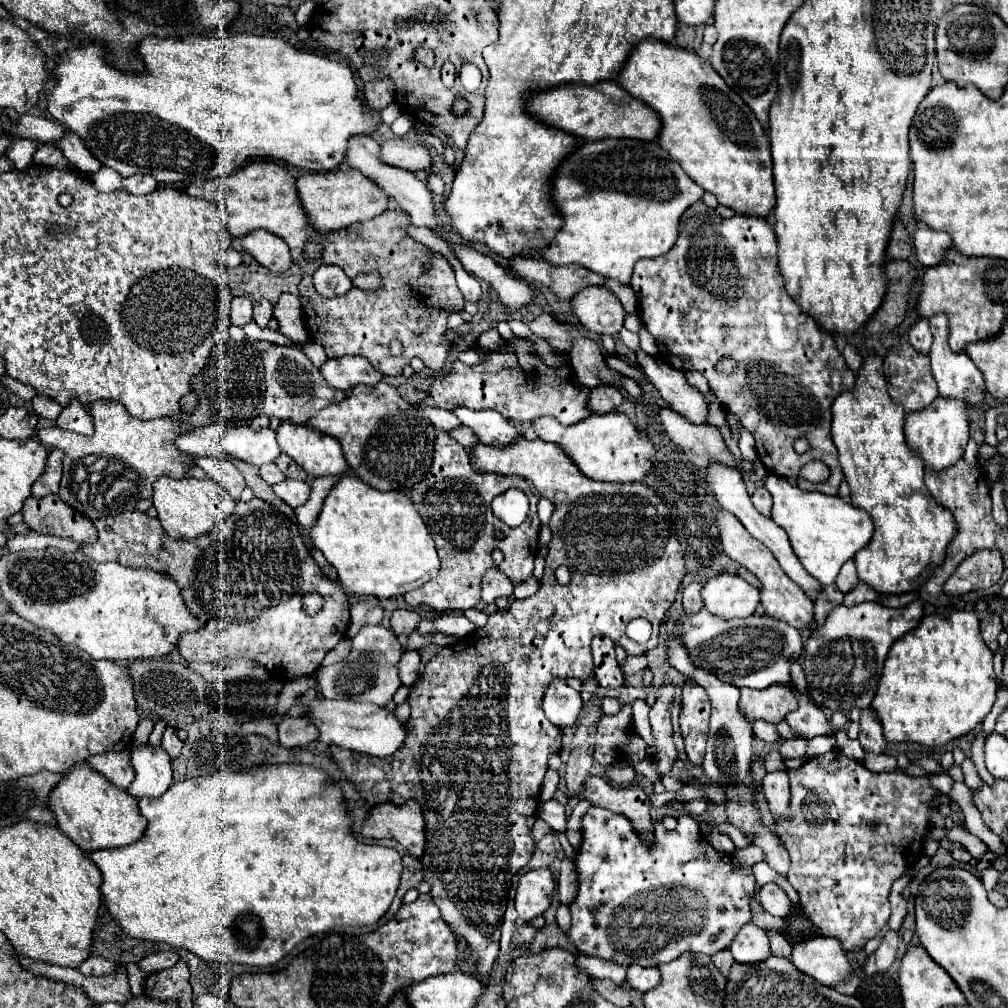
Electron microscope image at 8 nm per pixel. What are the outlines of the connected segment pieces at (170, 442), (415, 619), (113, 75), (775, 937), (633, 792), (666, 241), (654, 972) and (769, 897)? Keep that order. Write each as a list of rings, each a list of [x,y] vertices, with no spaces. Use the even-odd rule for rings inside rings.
[[[105,399],[93,403],[89,413],[95,421],[95,433],[91,437],[63,431],[59,427],[39,429],[37,437],[43,445],[65,451],[59,497],[91,521],[105,515],[133,511],[139,499],[151,499],[155,479],[163,475],[183,479],[189,467],[195,465],[193,455],[175,447],[175,439],[187,431],[185,421],[175,417],[141,421],[129,415],[123,403]]]
[[[397,609],[397,611],[393,611],[393,615],[391,615],[391,631],[393,631],[395,635],[401,635],[401,633],[409,635],[409,633],[413,633],[413,631],[417,629],[419,621],[421,621],[421,617],[419,617],[415,611]]]
[[[237,33],[225,39],[147,37],[141,41],[139,55],[147,67],[141,75],[121,73],[111,67],[101,43],[73,47],[67,55],[59,57],[55,67],[59,77],[47,97],[49,113],[77,133],[87,149],[119,175],[145,173],[165,185],[195,183],[227,177],[243,167],[249,157],[279,159],[295,167],[325,173],[345,161],[347,143],[353,135],[371,137],[381,123],[359,99],[349,65],[301,51],[275,35]]]
[[[769,933],[769,941],[771,941],[771,953],[777,957],[785,957],[785,951],[791,951],[789,941],[779,933]]]
[[[589,777],[585,783],[585,799],[595,807],[625,815],[645,845],[653,843],[653,821],[649,815],[649,795],[641,787],[617,789],[603,777]]]
[[[601,139],[583,141],[557,169],[551,195],[563,217],[563,227],[557,231],[549,249],[543,251],[543,259],[553,265],[579,263],[589,271],[595,271],[607,279],[629,283],[633,265],[643,257],[665,255],[677,241],[679,223],[683,213],[703,197],[703,189],[681,169],[671,155],[655,141],[633,139]]]
[[[631,965],[627,971],[627,983],[635,989],[635,991],[649,991],[655,985],[659,985],[661,981],[661,973],[657,967],[641,967],[641,965]]]
[[[769,883],[769,885],[761,887],[757,891],[757,901],[763,905],[765,911],[769,911],[775,917],[787,917],[793,909],[793,903],[787,897],[787,893],[775,883]]]

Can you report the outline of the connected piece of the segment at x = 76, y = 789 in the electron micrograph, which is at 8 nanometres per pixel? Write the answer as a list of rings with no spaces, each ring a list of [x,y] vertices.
[[[79,763],[75,769],[71,769],[71,773],[65,775],[65,783],[61,783],[61,787],[49,795],[49,803],[53,803],[59,829],[85,853],[131,845],[143,837],[147,827],[147,819],[139,813],[137,799],[125,789],[113,787],[87,763]]]

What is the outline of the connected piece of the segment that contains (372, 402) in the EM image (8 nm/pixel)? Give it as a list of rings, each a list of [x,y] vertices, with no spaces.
[[[357,385],[341,403],[329,405],[309,419],[309,425],[335,437],[353,473],[375,489],[391,491],[411,487],[423,481],[431,469],[437,429],[425,419],[425,413],[403,399],[393,385]]]

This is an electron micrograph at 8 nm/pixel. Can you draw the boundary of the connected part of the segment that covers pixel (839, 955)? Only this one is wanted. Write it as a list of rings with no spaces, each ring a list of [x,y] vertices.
[[[815,937],[793,945],[791,961],[801,973],[829,987],[845,979],[851,971],[841,943],[829,937]]]

